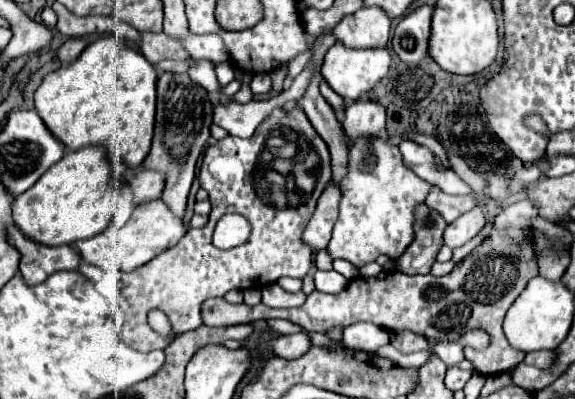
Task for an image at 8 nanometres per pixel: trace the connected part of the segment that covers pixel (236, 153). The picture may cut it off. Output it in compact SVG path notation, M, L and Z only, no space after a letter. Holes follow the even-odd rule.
M281 107L273 109L249 139L227 135L215 145L209 145L199 171L199 183L209 193L209 201L213 205L209 223L203 229L189 228L179 245L163 251L159 257L153 257L147 265L131 273L123 273L123 341L137 351L165 349L175 333L197 329L203 323L199 307L205 299L223 297L231 289L263 289L283 275L305 277L311 271L313 251L301 237L329 179L329 149L315 133L301 107L291 111L283 111ZM277 157L301 163L307 169L307 175L315 173L311 187L307 189L299 185L291 191L273 187L273 181L267 177L273 175L273 161ZM299 201L307 201L307 205L299 205ZM225 213L241 213L249 217L253 233L245 245L217 251L211 237L215 223ZM151 309L161 309L167 313L173 325L173 333L169 337L159 337L149 327L147 313Z

